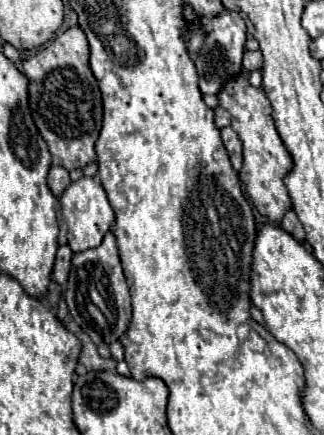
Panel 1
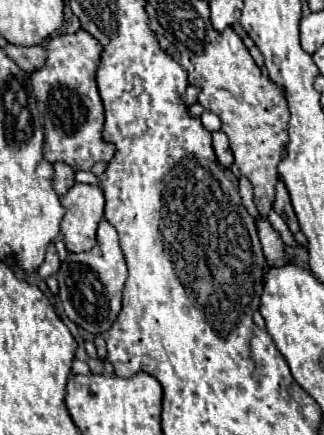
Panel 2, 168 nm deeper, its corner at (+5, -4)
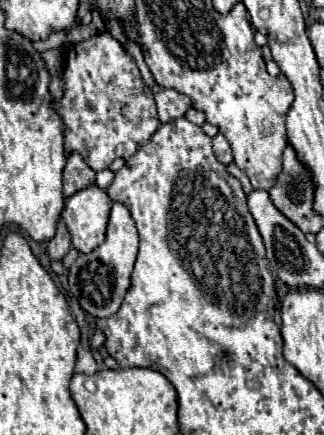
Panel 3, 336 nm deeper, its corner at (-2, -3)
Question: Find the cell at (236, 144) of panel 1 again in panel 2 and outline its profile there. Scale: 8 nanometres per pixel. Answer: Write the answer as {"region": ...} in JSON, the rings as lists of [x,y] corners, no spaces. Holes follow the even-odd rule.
{"region":[[[213,131],[213,151],[215,151],[217,161],[223,167],[233,165],[233,153],[229,149],[229,139],[227,139],[227,135],[223,131]]]}

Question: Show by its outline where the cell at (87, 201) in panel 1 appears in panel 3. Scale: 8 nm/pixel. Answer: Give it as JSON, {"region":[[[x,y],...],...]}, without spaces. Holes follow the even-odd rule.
{"region":[[[88,186],[66,200],[62,220],[76,250],[92,252],[104,242],[110,208],[112,200],[98,186]]]}

